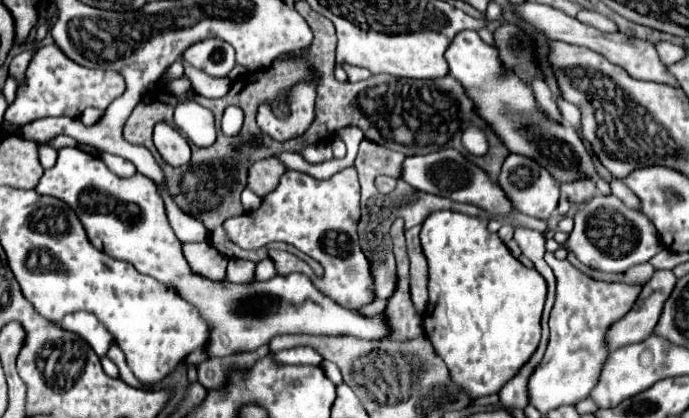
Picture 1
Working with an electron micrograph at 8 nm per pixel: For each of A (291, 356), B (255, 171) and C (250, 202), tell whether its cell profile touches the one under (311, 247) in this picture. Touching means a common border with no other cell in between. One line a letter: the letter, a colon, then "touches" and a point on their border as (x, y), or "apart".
A: apart
B: touches (276, 185)
C: touches (256, 208)

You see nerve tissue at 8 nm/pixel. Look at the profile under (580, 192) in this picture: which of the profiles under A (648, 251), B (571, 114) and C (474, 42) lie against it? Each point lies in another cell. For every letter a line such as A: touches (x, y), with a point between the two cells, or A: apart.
A: touches (587, 202)
B: apart
C: touches (583, 178)

